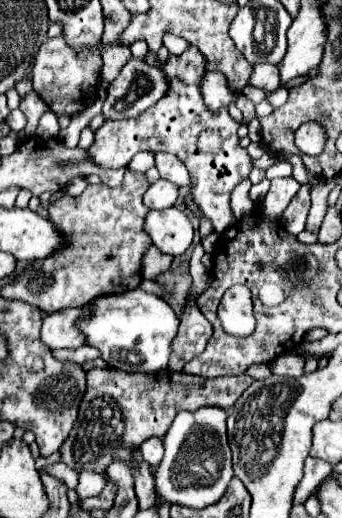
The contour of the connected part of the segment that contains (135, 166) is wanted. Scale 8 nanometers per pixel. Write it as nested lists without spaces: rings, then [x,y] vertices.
[[[142,151],[137,153],[130,161],[128,168],[135,172],[147,172],[155,164],[154,153]]]

